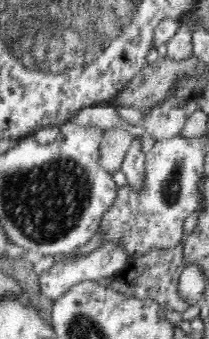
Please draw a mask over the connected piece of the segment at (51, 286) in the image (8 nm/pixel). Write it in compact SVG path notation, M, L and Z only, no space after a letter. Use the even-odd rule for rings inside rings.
M113 240L100 245L93 253L67 263L55 263L39 275L40 290L45 297L55 301L70 287L85 280L109 278L120 271L126 271L127 253Z

